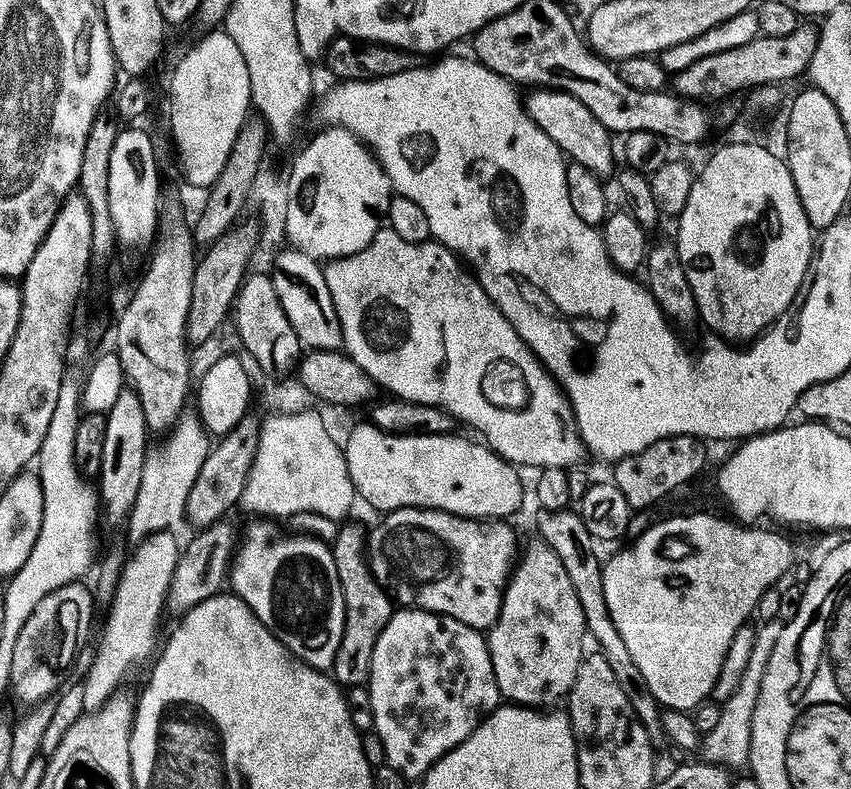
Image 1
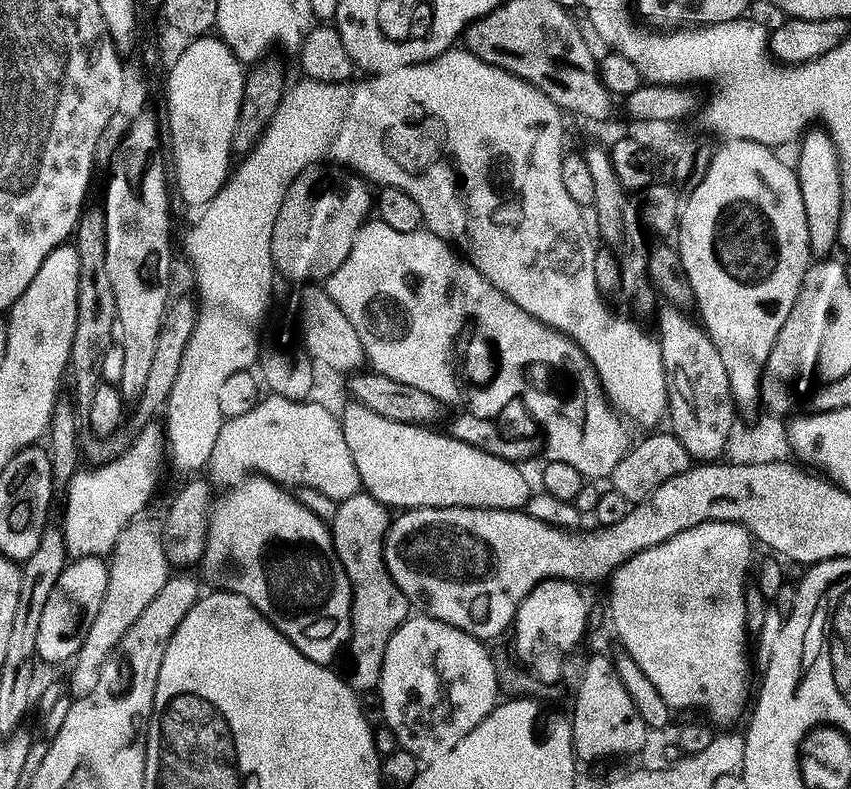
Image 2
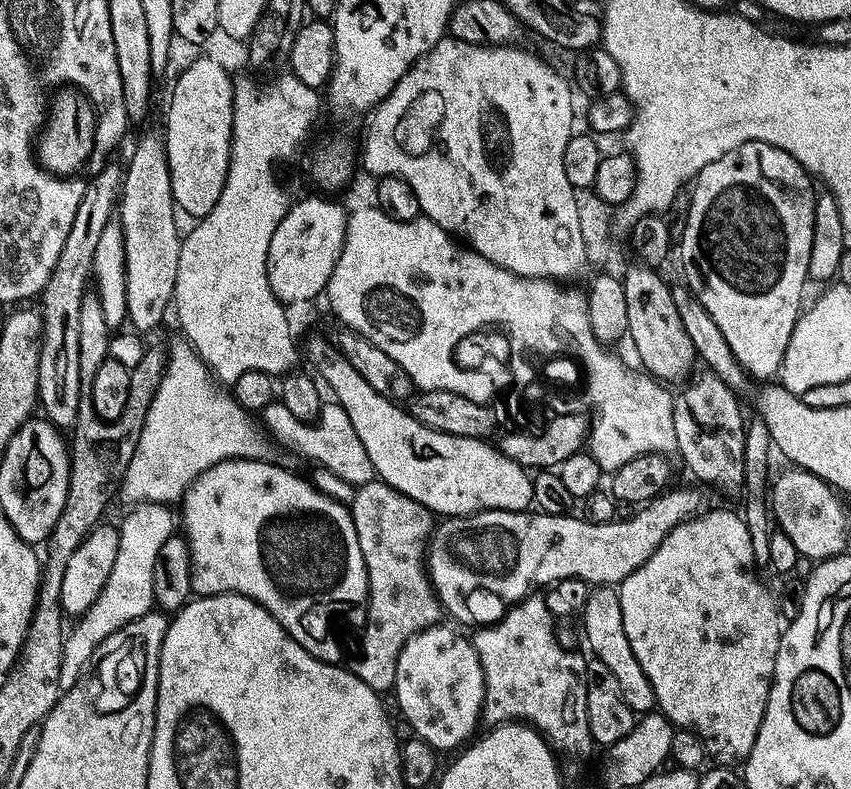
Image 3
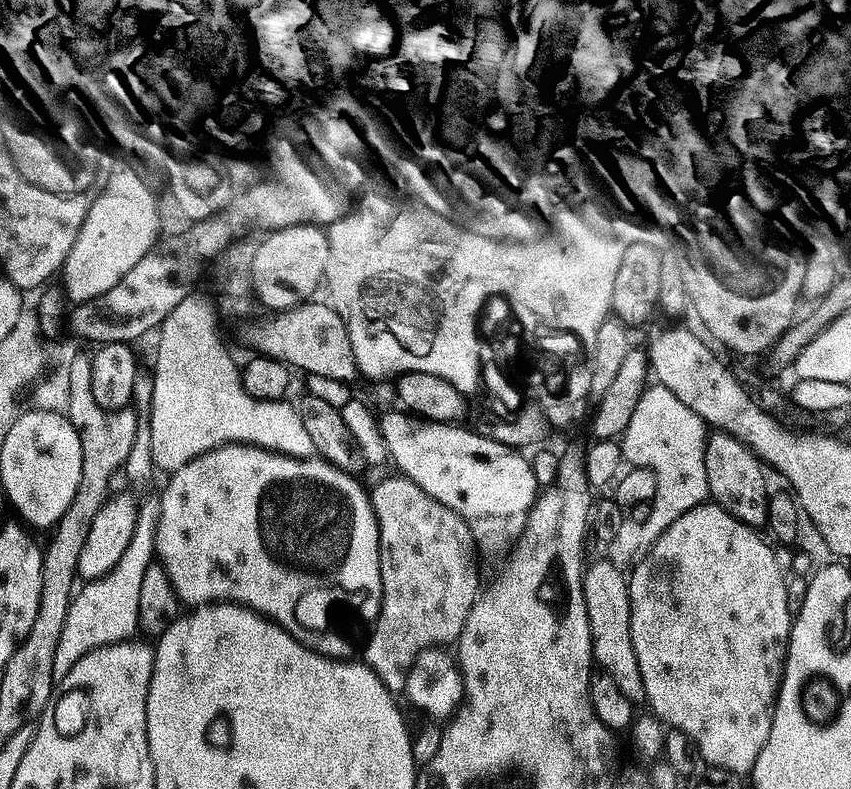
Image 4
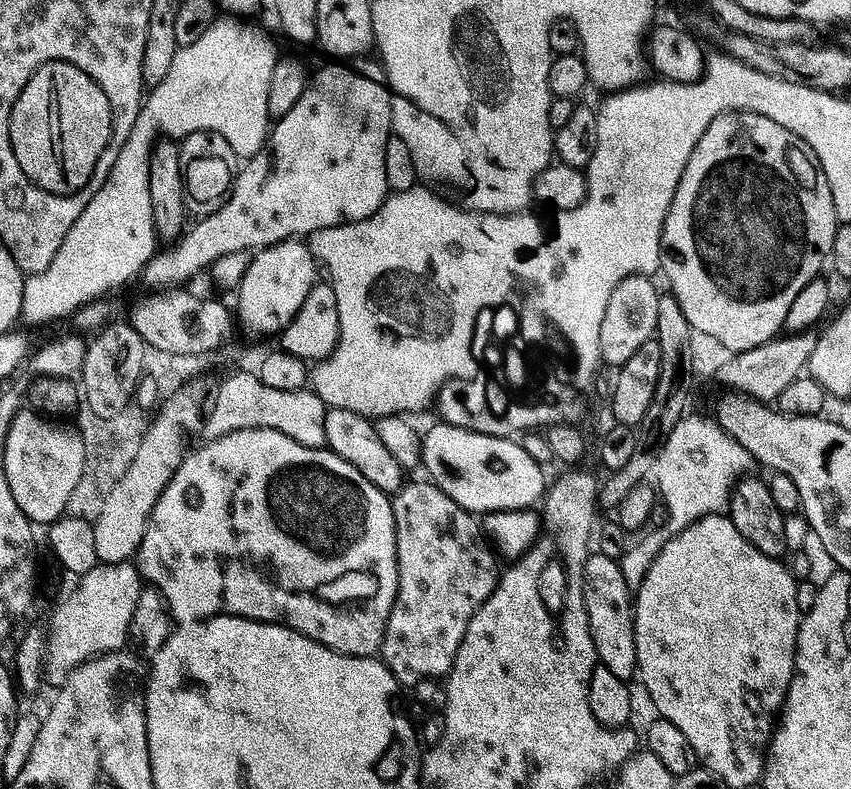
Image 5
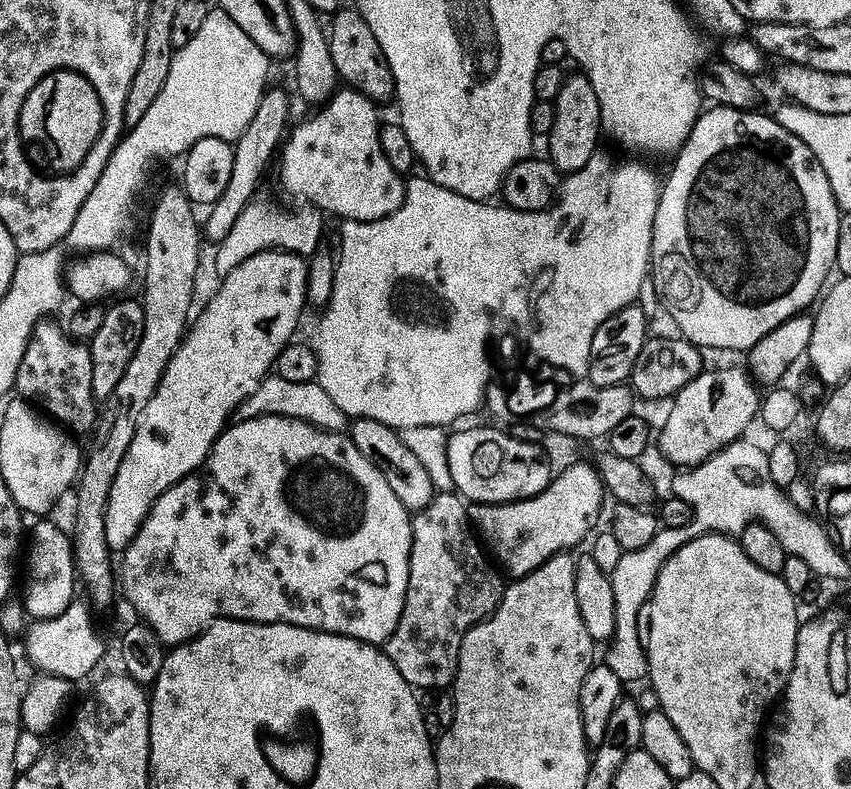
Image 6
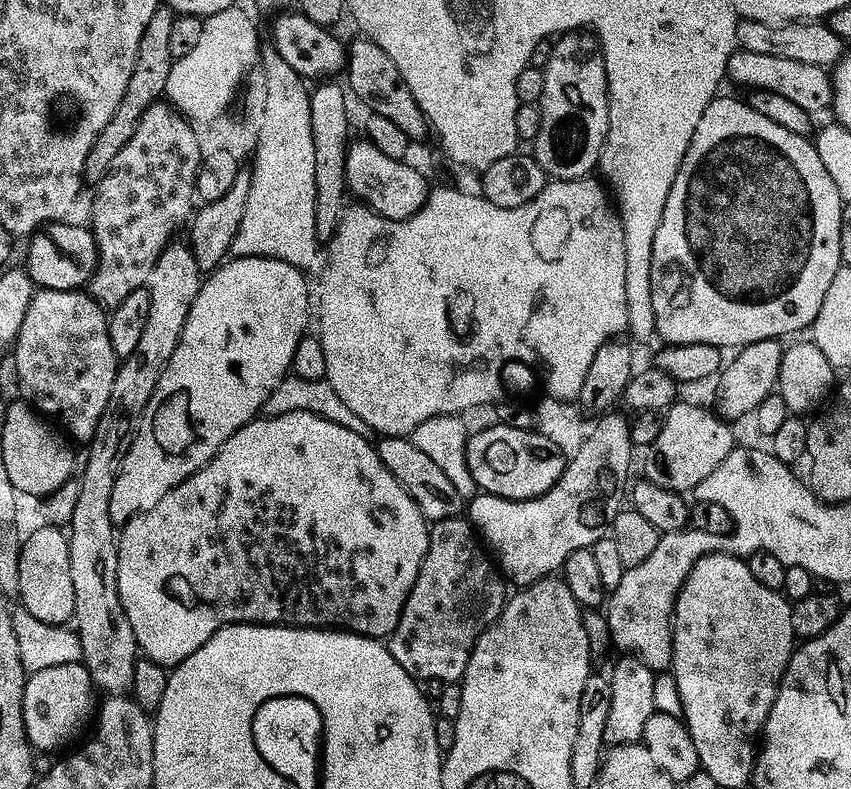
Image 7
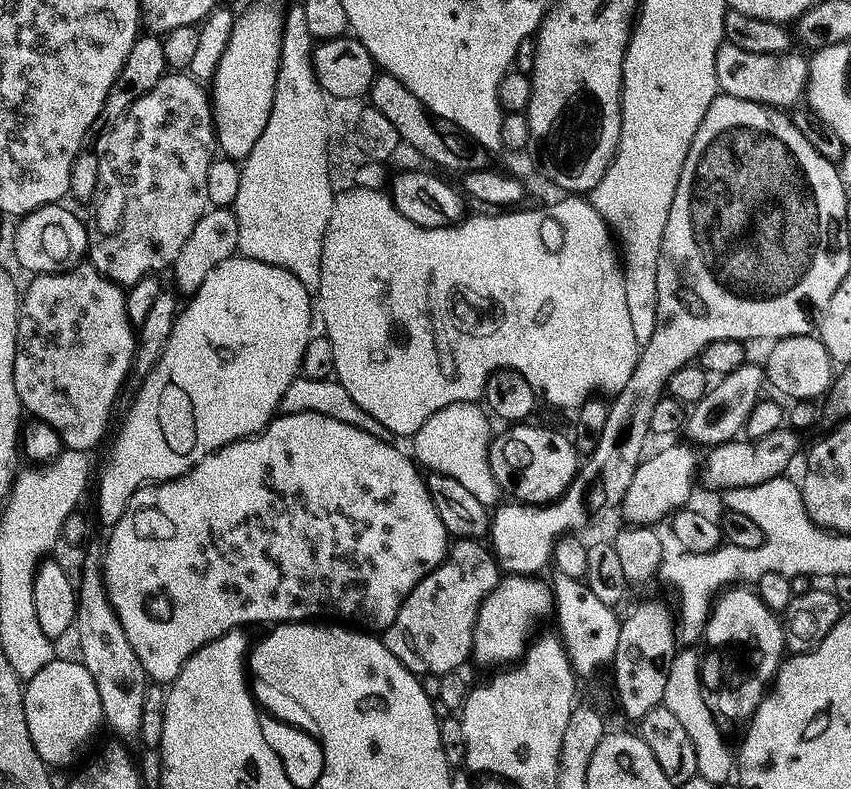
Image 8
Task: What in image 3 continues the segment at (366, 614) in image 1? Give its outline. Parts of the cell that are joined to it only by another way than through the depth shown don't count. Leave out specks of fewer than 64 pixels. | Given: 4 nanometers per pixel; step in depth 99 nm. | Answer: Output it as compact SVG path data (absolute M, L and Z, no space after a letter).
M377 478L371 484L362 484L355 489L356 497L350 500L350 511L354 518L354 526L358 530L358 542L362 546L362 558L366 558L366 570L368 571L368 603L366 605L366 613L368 612L368 625L364 628L364 657L360 660L360 665L354 668L357 676L362 682L366 682L366 686L370 686L370 690L381 694L391 693L396 687L396 670L398 668L398 658L402 654L402 650L410 642L410 638L414 638L420 632L424 632L428 628L435 628L441 623L442 609L440 607L440 599L436 597L436 591L432 589L432 582L428 579L426 571L426 545L429 543L430 537L434 531L434 513L426 506L422 506L418 502L414 502L414 498L406 498L406 494L402 494L398 490L394 490L390 485L385 484L383 480Z

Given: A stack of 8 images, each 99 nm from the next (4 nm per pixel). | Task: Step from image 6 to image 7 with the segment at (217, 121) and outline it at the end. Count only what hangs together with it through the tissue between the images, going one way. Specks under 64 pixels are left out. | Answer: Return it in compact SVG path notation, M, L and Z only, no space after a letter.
M237 6L204 20L202 38L186 58L175 61L170 70L167 99L185 120L205 126L216 118L228 116L228 107L237 100L249 74L262 56L262 43L256 24Z

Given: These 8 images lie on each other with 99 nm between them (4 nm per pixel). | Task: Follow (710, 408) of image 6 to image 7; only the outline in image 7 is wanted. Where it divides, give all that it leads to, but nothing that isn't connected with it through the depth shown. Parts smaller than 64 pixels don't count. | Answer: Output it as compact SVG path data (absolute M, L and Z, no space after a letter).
M676 402L669 408L663 417L661 434L657 441L646 448L648 457L644 460L644 472L646 480L656 484L667 491L679 494L695 493L696 488L702 485L710 475L714 474L730 458L730 454L735 452L738 447L736 436L732 433L733 425L726 420L721 419L715 411L707 412L704 408L699 408L696 404L682 404Z

